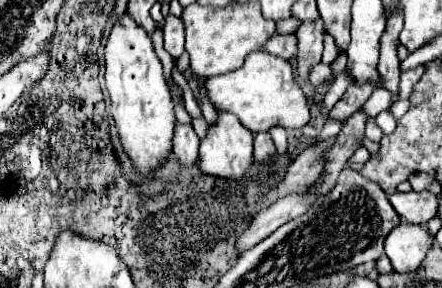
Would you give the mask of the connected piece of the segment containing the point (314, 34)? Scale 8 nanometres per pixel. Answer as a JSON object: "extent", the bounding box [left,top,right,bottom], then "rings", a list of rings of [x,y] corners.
{"extent":[297,20,325,80],"rings":[[[321,20],[313,24],[301,24],[297,30],[297,76],[309,80],[313,66],[321,62],[323,52],[323,32],[325,26]]]}

